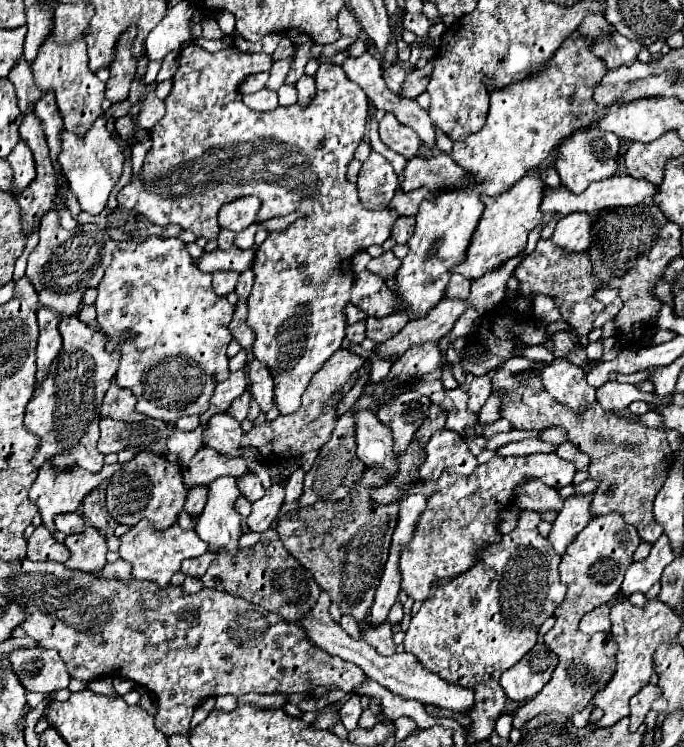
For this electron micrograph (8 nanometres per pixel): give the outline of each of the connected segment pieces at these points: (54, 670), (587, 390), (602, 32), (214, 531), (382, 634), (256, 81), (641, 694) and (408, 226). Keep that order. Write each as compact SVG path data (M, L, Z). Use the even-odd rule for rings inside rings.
M16 649L8 655L8 659L26 691L46 695L54 689L64 689L70 683L66 663L60 659L60 655L56 655L56 651Z
M556 357L550 363L544 363L538 369L526 369L516 373L518 379L536 375L542 381L546 393L550 393L558 403L570 407L574 413L580 413L582 405L592 405L596 401L596 389L588 385L586 373L582 367L570 363L564 357Z
M588 13L576 31L584 35L590 51L598 59L604 59L608 69L616 69L620 65L636 61L638 51L642 49L638 41L616 33L602 13Z
M220 477L212 481L208 491L208 503L200 515L196 533L208 543L210 553L226 553L234 557L242 537L242 515L234 507L240 491L234 477Z
M366 619L360 627L364 631L364 641L370 643L380 655L396 653L396 645L392 641L392 631L390 631L388 621L384 623L384 627L368 627L368 619Z
M268 71L264 73L254 73L254 75L248 75L242 83L240 83L240 93L256 93L260 89L266 87L266 81L268 81ZM244 89L244 91L242 91Z
M650 683L630 699L630 731L636 731L644 723L644 717L650 711L652 701L656 701L660 695L660 687Z
M398 217L396 223L392 225L390 239L404 245L412 237L412 227L414 227L414 217Z

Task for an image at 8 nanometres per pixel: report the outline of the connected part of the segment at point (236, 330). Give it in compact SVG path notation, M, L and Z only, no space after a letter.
M238 301L236 311L234 311L234 317L232 317L232 321L230 321L230 331L232 331L234 339L236 339L246 351L250 351L250 347L252 347L256 335L254 335L254 331L248 327L246 315L248 315L248 305L246 305L244 301Z

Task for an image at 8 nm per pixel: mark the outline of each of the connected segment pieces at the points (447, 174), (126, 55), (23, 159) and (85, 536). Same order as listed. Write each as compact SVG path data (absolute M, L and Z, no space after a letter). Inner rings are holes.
M438 153L432 157L416 155L406 161L404 179L400 181L400 189L410 191L416 187L426 187L432 191L432 187L436 187L438 181L456 183L456 179L460 179L460 167L452 163L450 155L446 153Z
M130 31L128 35L124 35L124 39L120 39L120 43L116 45L118 53L110 65L110 79L106 81L106 99L110 103L124 101L128 97L130 83L134 81L132 75L136 73L136 59L130 53L132 35L136 35L136 31Z
M20 139L20 143L14 147L14 151L8 155L8 161L12 165L14 171L14 179L12 179L12 195L18 197L34 179L36 171L34 171L34 159L32 153L28 151L28 145Z
M90 525L80 535L66 537L64 545L70 551L70 559L66 561L68 569L78 569L84 573L100 573L106 563L106 541L100 533Z

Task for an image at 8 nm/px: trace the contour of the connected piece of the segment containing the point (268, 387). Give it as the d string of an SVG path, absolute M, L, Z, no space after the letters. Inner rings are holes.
M256 359L250 363L250 391L260 405L262 413L268 413L274 405L274 395L272 395L272 375L268 375L268 369L262 363L256 363Z

